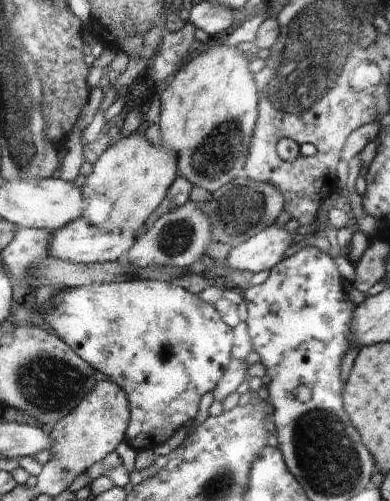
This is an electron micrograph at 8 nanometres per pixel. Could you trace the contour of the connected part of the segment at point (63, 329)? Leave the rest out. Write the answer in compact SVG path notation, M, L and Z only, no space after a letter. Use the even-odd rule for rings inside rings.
M131 279L117 283L92 283L91 285L75 288L63 287L43 305L43 308L38 313L43 315L43 320L45 320L49 328L53 328L57 335L66 341L67 345L75 348L75 352L79 352L79 356L83 356L83 360L87 360L87 364L95 364L95 368L99 372L126 390L127 397L130 400L131 417L127 440L125 442L137 451L147 447L145 442L151 442L152 446L163 445L163 442L167 438L171 438L171 434L177 428L180 429L185 422L193 420L197 416L197 406L199 406L201 396L214 391L218 387L222 377L226 374L227 364L231 360L233 330L231 330L230 326L226 324L218 312L216 304L203 301L199 297L199 294L194 294L193 292L189 292L189 290L180 288L178 285L165 281Z

